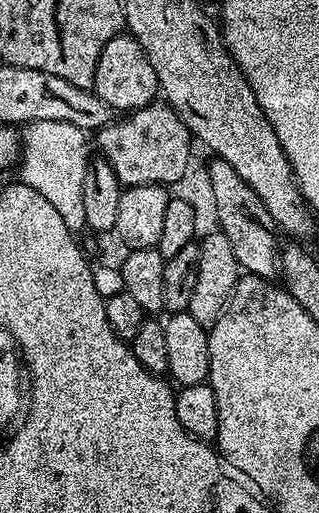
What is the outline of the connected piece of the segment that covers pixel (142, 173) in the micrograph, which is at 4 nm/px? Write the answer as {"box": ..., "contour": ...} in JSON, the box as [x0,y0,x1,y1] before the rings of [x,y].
{"box":[95,102,191,186],"contour":[[[154,102],[145,108],[134,108],[132,112],[117,119],[96,129],[95,136],[101,147],[100,155],[113,167],[123,186],[170,186],[184,178],[189,168],[191,137],[189,127],[178,118],[174,108],[164,102]]]}

